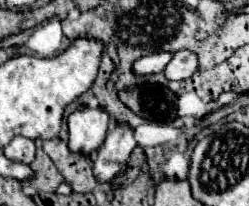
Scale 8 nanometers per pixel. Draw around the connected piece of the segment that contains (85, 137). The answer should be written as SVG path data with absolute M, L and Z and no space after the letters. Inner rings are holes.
M80 108L68 118L68 148L74 154L90 156L106 138L108 114L102 108Z

